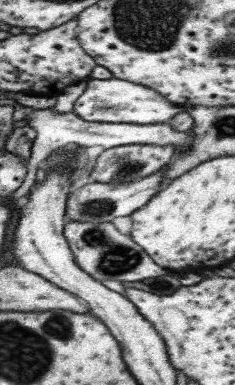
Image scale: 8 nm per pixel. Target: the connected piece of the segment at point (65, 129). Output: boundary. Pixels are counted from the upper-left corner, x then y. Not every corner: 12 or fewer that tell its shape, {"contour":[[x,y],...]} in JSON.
{"contour":[[24,108],[35,132],[23,186],[59,147],[187,147],[167,122],[99,123]]}

